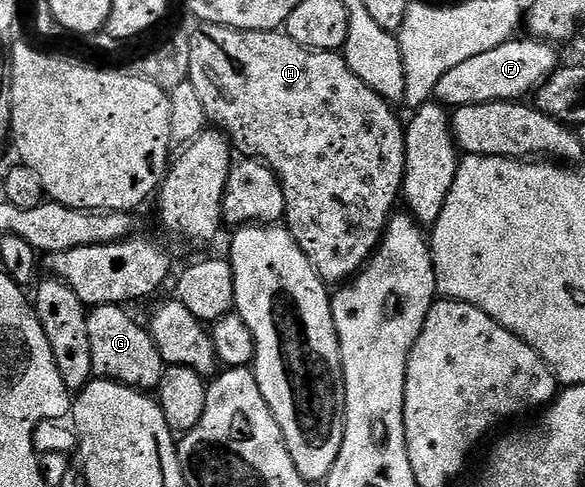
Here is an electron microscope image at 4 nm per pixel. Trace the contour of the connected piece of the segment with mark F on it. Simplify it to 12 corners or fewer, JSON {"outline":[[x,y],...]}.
{"outline":[[511,39],[464,59],[433,100],[521,102],[559,68],[553,44]]}

